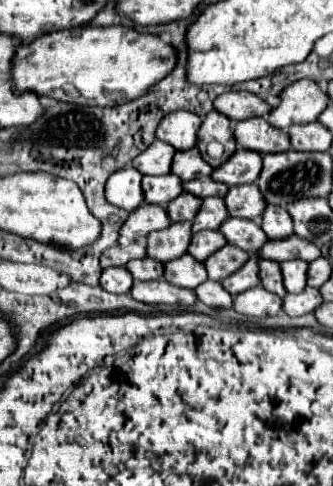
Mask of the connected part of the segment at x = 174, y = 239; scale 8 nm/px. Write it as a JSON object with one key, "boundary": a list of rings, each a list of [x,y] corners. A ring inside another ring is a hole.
{"boundary":[[[171,223],[161,231],[153,231],[147,235],[147,257],[157,259],[161,263],[171,261],[173,257],[181,257],[187,253],[191,241],[191,223]]]}

